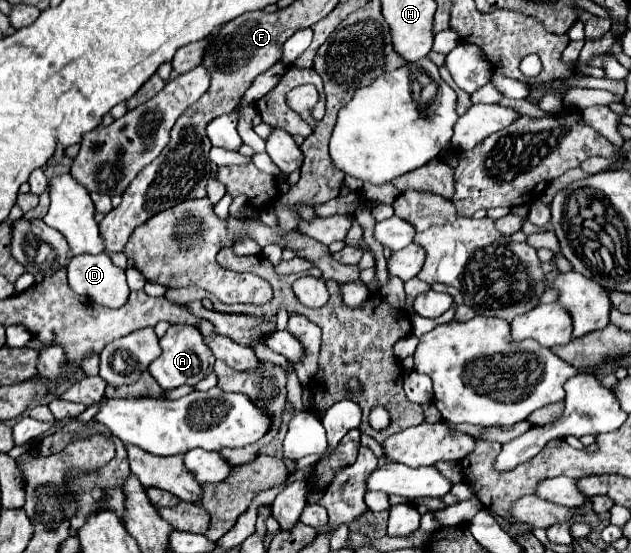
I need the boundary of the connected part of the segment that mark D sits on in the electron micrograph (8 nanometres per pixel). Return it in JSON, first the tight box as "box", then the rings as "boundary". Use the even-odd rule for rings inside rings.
{"box":[68,253,130,309],"boundary":[[[108,253],[74,257],[68,265],[68,283],[74,293],[112,309],[122,307],[130,295],[124,269],[116,267]]]}

